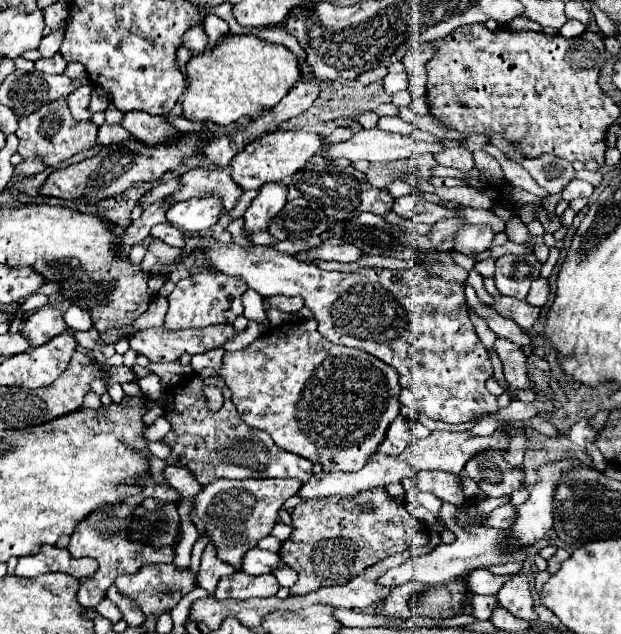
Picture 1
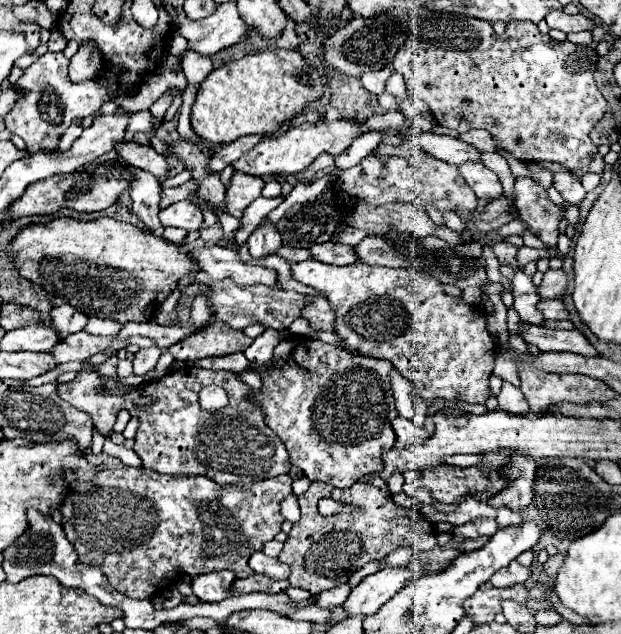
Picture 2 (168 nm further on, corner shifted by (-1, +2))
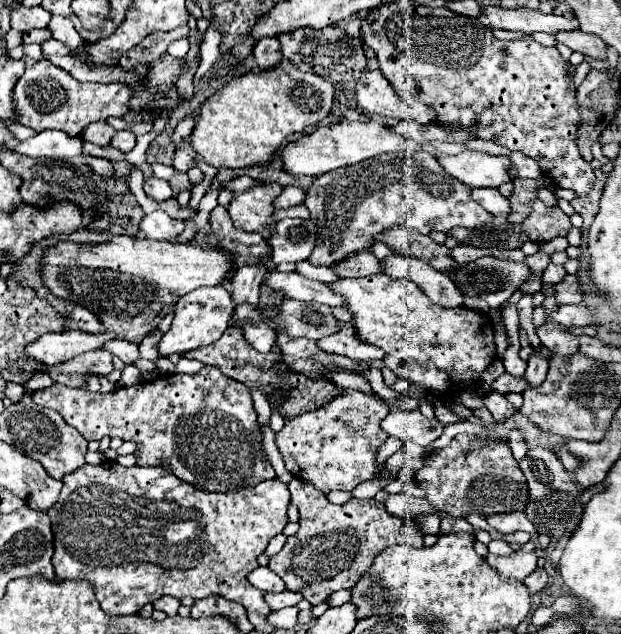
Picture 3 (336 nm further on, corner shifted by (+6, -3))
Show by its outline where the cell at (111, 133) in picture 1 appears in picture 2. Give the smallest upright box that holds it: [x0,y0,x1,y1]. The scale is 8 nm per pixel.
[114,140,168,176]

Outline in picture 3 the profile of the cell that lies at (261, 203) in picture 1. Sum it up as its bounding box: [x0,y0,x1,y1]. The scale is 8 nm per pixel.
[231,265,267,305]

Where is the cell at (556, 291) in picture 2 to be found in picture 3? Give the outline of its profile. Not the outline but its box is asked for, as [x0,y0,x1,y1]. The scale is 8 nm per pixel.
[555,275,583,303]

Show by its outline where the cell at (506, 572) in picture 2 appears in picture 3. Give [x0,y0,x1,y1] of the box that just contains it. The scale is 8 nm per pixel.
[485,551,537,582]

